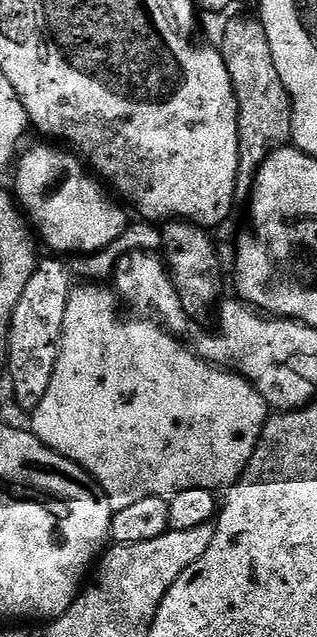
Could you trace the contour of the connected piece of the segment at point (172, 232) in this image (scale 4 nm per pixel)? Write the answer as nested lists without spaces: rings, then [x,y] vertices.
[[[174,220],[165,223],[162,228],[162,256],[166,261],[168,275],[178,290],[186,314],[193,321],[202,319],[211,310],[212,303],[214,308],[224,288],[224,280],[220,277],[220,252],[208,236],[211,235],[205,229],[187,220]]]

